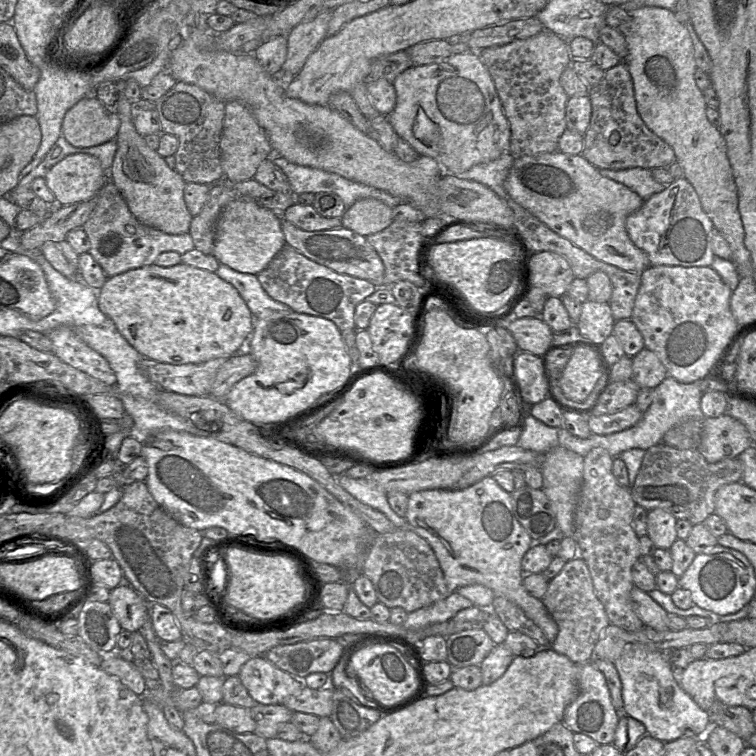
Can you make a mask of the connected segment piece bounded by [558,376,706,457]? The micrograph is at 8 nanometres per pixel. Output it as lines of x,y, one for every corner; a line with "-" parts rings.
667,376
653,389
653,401
643,413
641,419
632,427
607,435
592,434
589,438
580,438
565,428
558,428
559,445
585,457
593,448
602,447
613,457
631,449
647,450
662,442
664,434
673,426
686,420
704,420
701,409
702,391
698,383
682,383

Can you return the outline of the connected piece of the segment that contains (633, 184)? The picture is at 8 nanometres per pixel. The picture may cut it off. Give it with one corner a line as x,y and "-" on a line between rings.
636,167
623,170
598,170
602,176
622,183
636,192
644,201
650,198
653,194
663,191
667,186
657,182
653,178
650,169

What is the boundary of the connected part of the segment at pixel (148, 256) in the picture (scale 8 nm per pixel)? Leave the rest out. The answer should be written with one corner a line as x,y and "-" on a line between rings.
111,180
95,196
94,210
81,228
90,241
88,253
101,266
107,278
154,264
162,252
173,251
183,255
195,248
189,232
171,235
139,222

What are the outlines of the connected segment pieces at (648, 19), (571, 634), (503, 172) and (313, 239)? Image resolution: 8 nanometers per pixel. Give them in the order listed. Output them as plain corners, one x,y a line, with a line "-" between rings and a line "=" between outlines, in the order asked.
644,6
628,12
632,17
632,24
629,33
624,35
627,55
622,62
627,65
633,81
637,111
645,125
674,150
676,161
683,169
683,178
694,187
704,212
711,219
714,228
728,242
732,252
732,261
740,278
753,277
753,264
744,242
744,228
738,210
737,187
727,157
726,142
718,128
713,126
706,116
707,104
703,91
696,85
694,77
697,65
690,34
672,10
=
581,557
566,562
562,570
548,583
541,599
558,626
558,634
551,649
576,664
593,659
593,650
602,631
610,625
604,606
597,598
587,564
=
508,151
503,153
498,159
475,165
457,177
481,183
507,201
510,197
505,191
504,181
513,162
514,158
=
281,218
281,229
286,246
296,249
315,263
323,265
339,274
368,280
376,287
386,286
383,285
383,262
375,249
368,244
366,237
344,227
320,231
304,231
283,218

